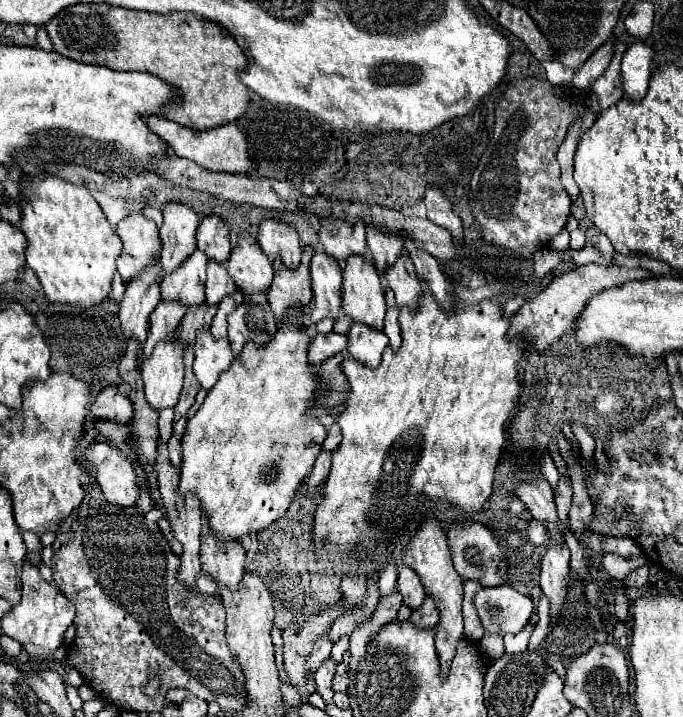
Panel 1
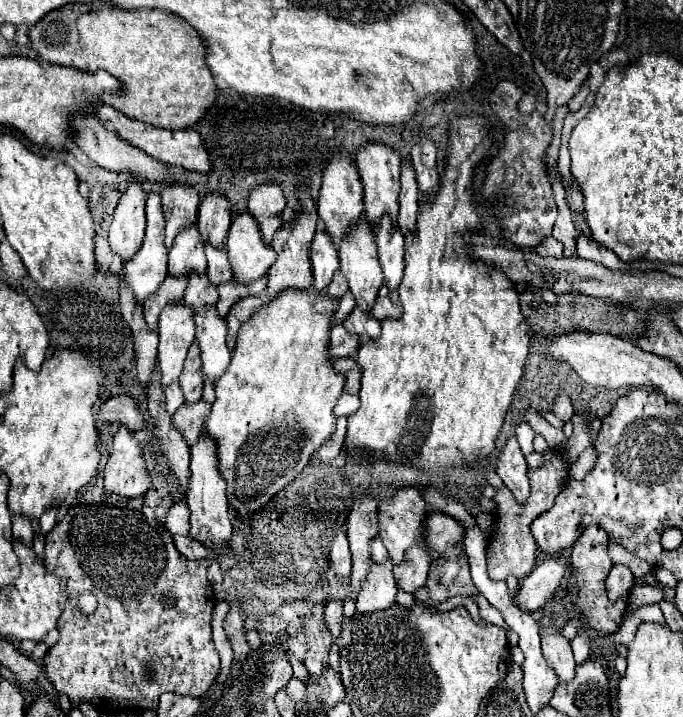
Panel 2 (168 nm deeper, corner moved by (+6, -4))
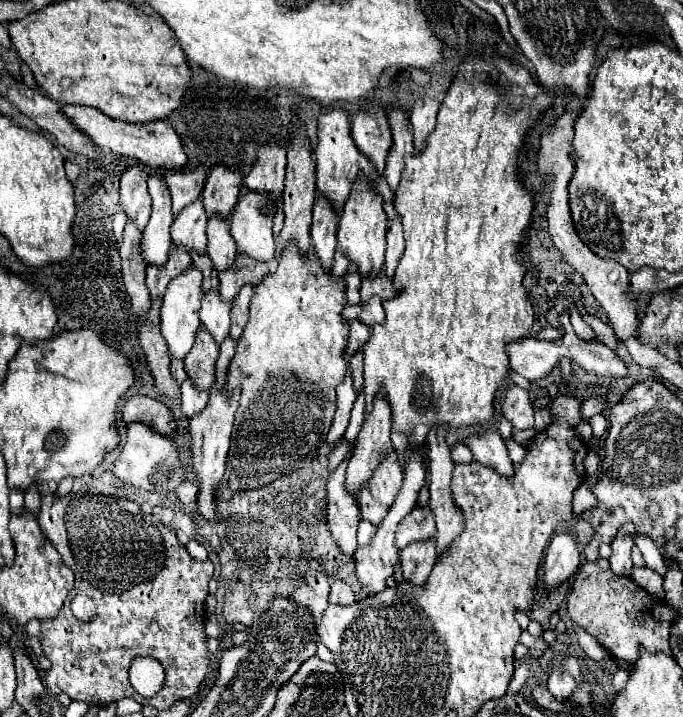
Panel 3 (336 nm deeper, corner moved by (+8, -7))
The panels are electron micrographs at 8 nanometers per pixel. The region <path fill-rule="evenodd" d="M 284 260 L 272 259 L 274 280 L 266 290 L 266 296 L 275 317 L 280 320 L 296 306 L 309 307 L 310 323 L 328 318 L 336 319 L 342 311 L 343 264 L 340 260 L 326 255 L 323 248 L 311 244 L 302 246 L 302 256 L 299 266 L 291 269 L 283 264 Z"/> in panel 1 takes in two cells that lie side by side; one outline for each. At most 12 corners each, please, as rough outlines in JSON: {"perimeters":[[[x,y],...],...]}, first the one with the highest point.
{"perimeters":[[[302,246],[299,266],[272,259],[274,280],[266,296],[280,320],[313,299],[310,260]],[[317,247],[310,323],[342,311],[343,264]]]}

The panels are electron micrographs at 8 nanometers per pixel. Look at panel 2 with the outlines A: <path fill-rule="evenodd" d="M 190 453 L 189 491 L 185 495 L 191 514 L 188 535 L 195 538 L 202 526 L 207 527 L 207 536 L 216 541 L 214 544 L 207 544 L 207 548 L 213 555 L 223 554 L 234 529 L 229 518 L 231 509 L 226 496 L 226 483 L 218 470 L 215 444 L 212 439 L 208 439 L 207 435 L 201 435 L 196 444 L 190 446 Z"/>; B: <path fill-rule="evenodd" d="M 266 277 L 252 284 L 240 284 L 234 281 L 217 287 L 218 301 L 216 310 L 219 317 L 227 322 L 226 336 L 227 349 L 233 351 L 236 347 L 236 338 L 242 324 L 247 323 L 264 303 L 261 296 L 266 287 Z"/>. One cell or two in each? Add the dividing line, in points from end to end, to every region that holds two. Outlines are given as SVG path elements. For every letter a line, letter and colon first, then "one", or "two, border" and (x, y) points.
A: one
B: two, border (260, 296), (249, 295), (242, 297), (228, 310), (224, 319)

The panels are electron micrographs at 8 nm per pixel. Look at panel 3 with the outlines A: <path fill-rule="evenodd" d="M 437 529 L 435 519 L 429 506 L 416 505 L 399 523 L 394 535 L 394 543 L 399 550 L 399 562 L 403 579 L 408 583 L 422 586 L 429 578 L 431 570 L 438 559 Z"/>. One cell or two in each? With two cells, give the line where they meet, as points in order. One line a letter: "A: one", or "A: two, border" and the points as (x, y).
A: two, border (435, 538), (409, 542), (399, 552)

